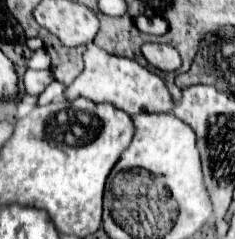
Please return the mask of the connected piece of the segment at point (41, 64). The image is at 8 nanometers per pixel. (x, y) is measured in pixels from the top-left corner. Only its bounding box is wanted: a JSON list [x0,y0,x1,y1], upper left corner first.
[28,48,50,70]

